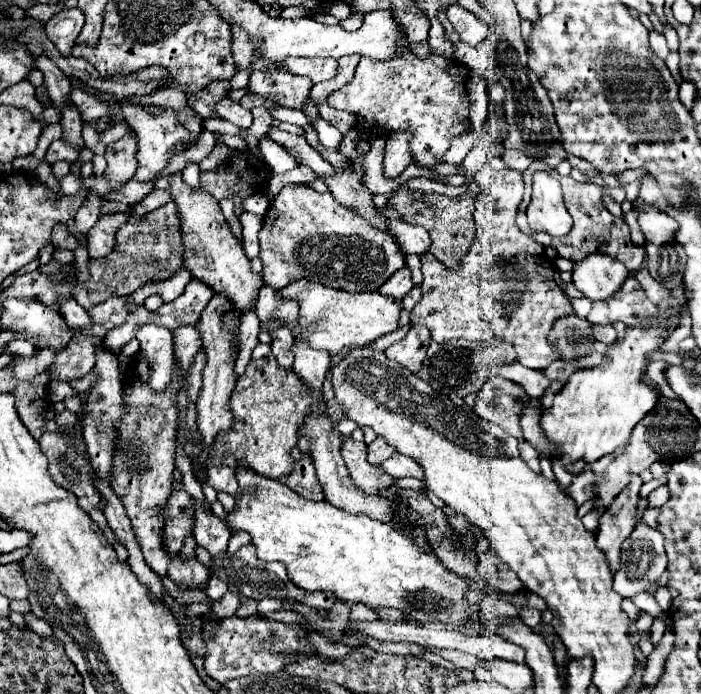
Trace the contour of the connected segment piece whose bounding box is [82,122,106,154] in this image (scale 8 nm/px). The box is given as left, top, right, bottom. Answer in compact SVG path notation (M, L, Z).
M84 122L84 128L82 128L82 138L84 138L84 142L86 142L86 148L90 148L94 154L104 154L104 150L106 150L106 146L102 144L102 140L100 140L100 134L88 124L88 122Z

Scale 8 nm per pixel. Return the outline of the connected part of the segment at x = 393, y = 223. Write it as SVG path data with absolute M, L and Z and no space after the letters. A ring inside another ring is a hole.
M388 218L386 228L394 236L394 240L396 240L402 254L408 256L408 254L424 254L424 252L428 252L430 236L422 226L408 224L404 220Z

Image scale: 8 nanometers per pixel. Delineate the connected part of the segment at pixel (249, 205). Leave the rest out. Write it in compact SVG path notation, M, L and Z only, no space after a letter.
M252 194L252 196L246 196L242 200L242 206L244 206L244 212L252 212L252 214L258 214L258 216L264 216L264 212L270 206L270 200L264 194Z

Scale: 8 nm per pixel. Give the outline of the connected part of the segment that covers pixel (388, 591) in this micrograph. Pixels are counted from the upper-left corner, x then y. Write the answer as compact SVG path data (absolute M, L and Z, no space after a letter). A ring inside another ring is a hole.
M242 468L238 472L238 484L242 488L242 494L240 498L236 498L234 512L228 514L230 522L234 524L234 528L250 532L260 560L282 562L296 586L310 592L332 592L338 600L346 600L350 604L360 602L370 610L396 608L404 614L406 620L418 624L428 624L434 620L442 624L464 624L468 622L468 612L472 614L472 620L478 620L478 610L466 602L470 580L448 570L432 548L422 550L410 532L396 528L394 524L372 520L366 514L352 514L348 510L336 508L326 500L308 500L284 482L264 478L252 470Z

